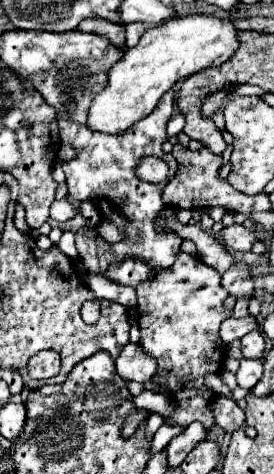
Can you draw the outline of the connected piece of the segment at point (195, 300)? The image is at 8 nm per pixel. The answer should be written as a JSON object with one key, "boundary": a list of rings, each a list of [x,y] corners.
{"boundary":[[[182,251],[172,267],[154,269],[150,279],[140,281],[136,293],[140,345],[158,361],[154,381],[160,383],[164,393],[176,403],[176,413],[168,417],[170,425],[188,427],[192,421],[200,421],[206,429],[212,429],[214,417],[210,405],[214,391],[204,385],[204,375],[220,371],[220,357],[226,357],[226,345],[218,329],[220,323],[232,315],[232,311],[222,309],[228,293],[220,287],[220,273],[198,257]]]}

